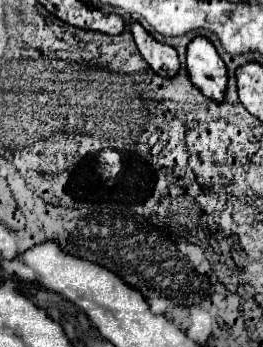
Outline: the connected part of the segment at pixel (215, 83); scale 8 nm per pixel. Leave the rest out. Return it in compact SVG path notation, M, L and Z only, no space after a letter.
M194 38L188 46L188 76L192 84L210 100L224 100L228 70L208 38Z

